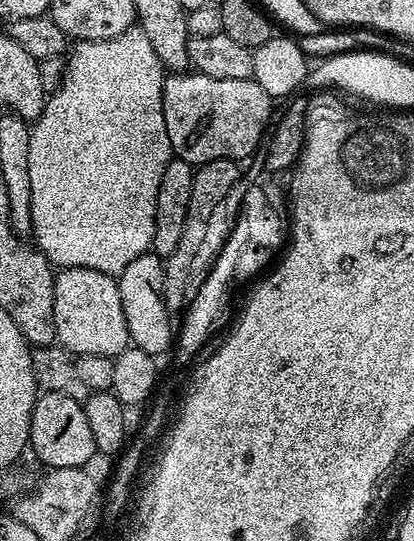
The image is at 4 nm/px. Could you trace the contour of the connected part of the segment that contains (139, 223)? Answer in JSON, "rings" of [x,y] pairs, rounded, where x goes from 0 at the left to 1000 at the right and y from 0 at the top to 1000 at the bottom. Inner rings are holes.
{"rings":[[[333,50],[273,72],[179,78],[140,168],[106,185],[99,213],[72,233],[75,431],[94,466],[126,492],[215,494],[285,508],[321,479],[365,460],[379,346],[389,346],[389,323],[418,294],[399,242],[396,140],[360,65]]]}

